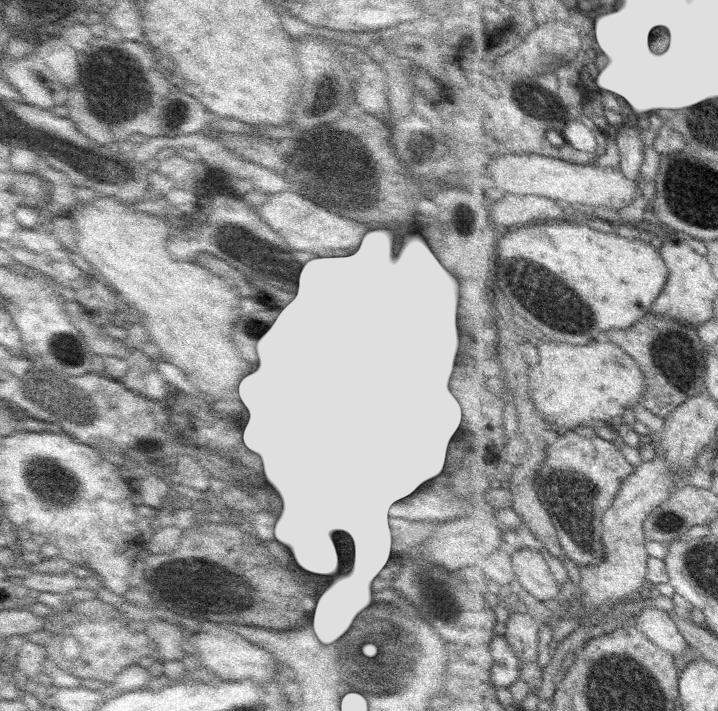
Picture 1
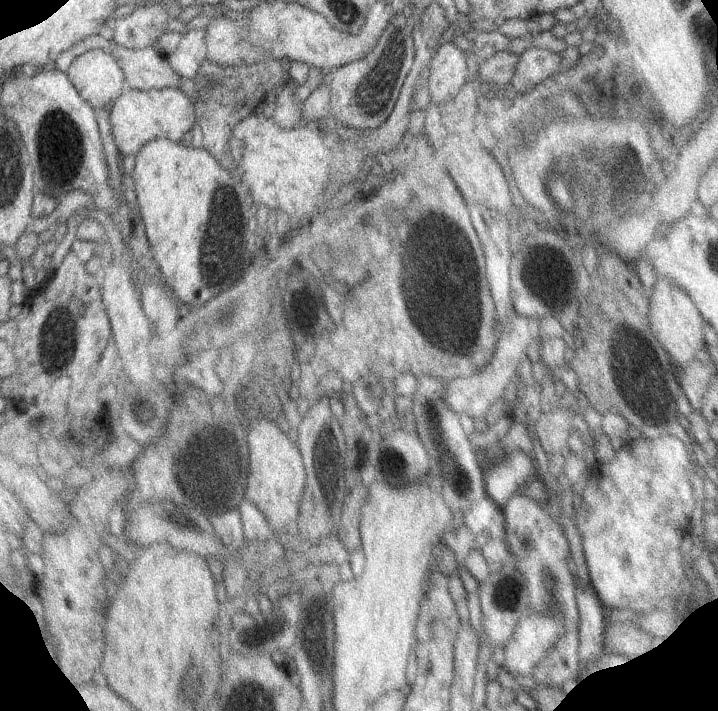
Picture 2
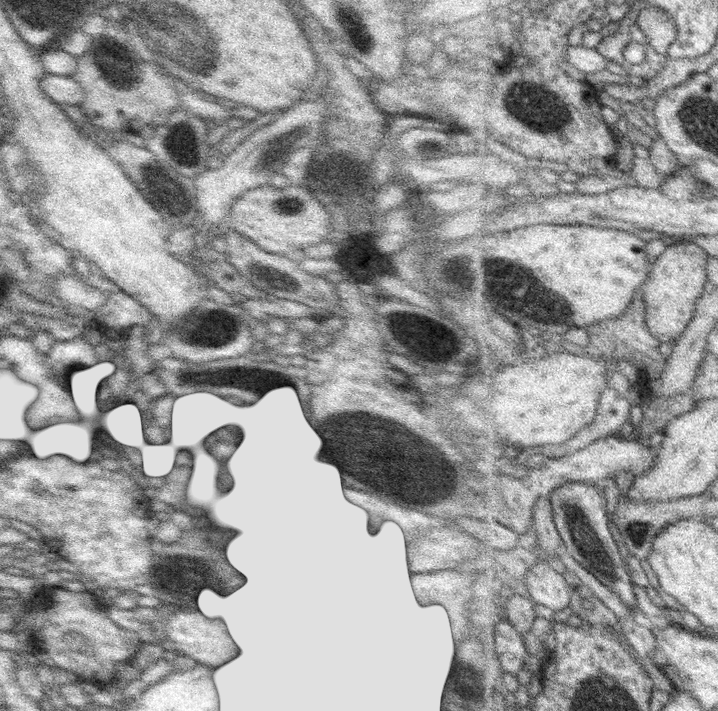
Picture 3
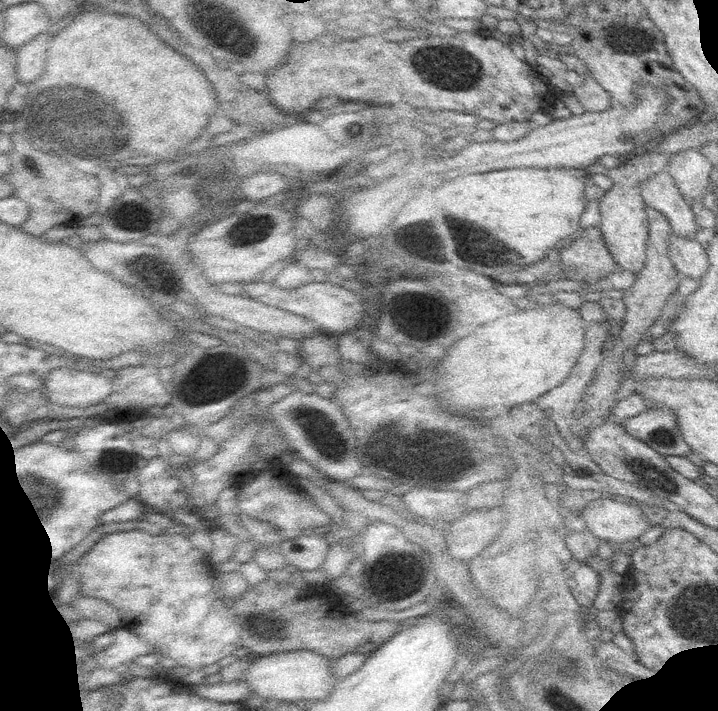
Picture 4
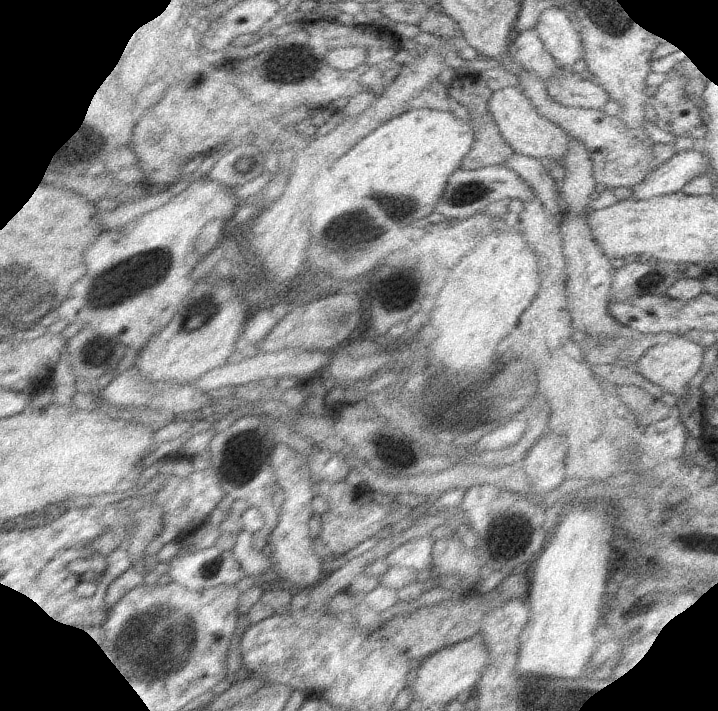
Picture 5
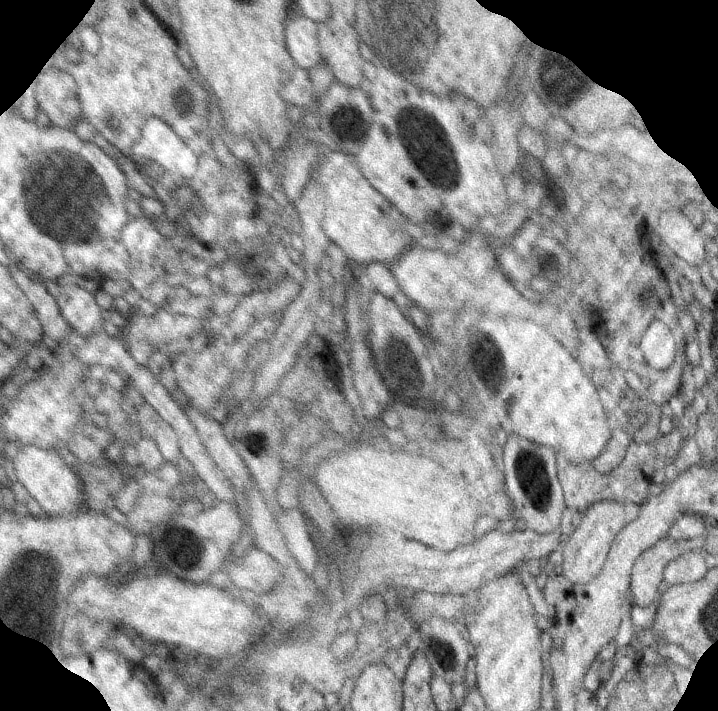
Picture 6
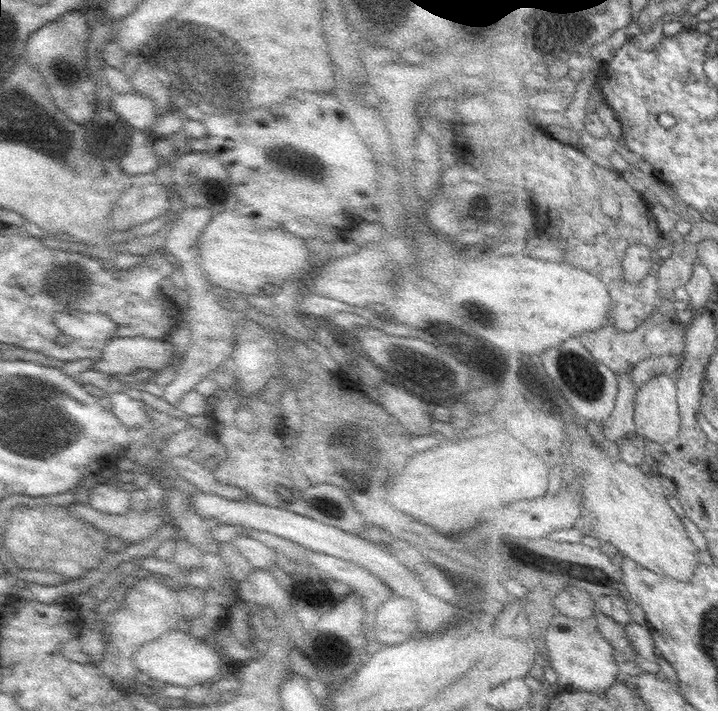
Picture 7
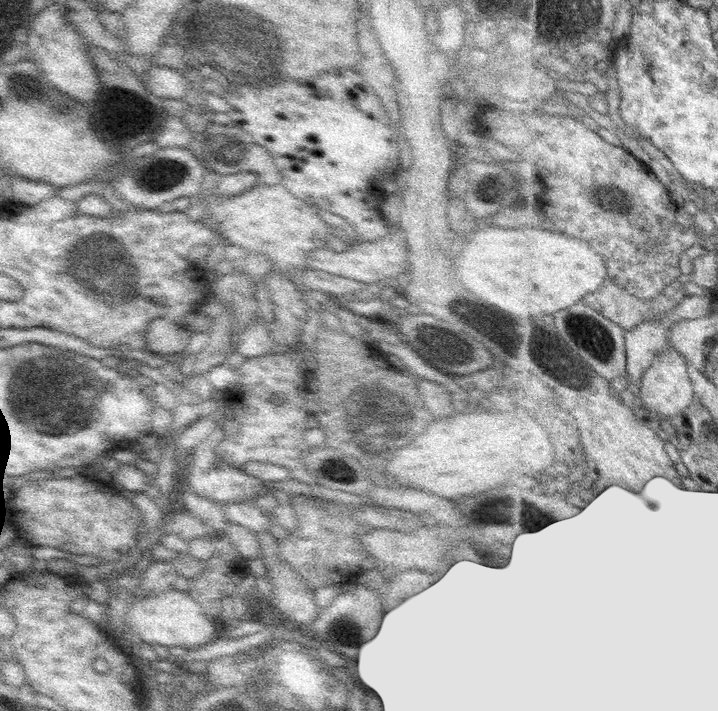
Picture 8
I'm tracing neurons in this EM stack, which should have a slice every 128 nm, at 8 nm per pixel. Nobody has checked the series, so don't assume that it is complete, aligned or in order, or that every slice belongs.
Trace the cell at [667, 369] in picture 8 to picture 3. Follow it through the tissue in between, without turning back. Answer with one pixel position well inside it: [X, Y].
[679, 278]

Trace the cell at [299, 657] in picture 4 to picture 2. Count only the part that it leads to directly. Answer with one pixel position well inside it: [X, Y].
[674, 320]

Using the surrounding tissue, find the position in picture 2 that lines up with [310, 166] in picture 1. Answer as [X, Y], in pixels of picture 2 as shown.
[221, 494]

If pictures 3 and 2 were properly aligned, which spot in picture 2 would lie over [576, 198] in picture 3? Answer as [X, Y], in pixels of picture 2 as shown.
[129, 257]

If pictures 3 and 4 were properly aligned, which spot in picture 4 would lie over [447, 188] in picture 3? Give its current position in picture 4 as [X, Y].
[386, 160]

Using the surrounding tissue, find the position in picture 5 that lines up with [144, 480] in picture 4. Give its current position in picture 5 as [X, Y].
[239, 572]

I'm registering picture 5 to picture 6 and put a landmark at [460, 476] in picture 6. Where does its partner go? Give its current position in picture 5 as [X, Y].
[459, 265]

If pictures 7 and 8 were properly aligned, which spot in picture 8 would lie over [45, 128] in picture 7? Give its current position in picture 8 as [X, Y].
[56, 101]

